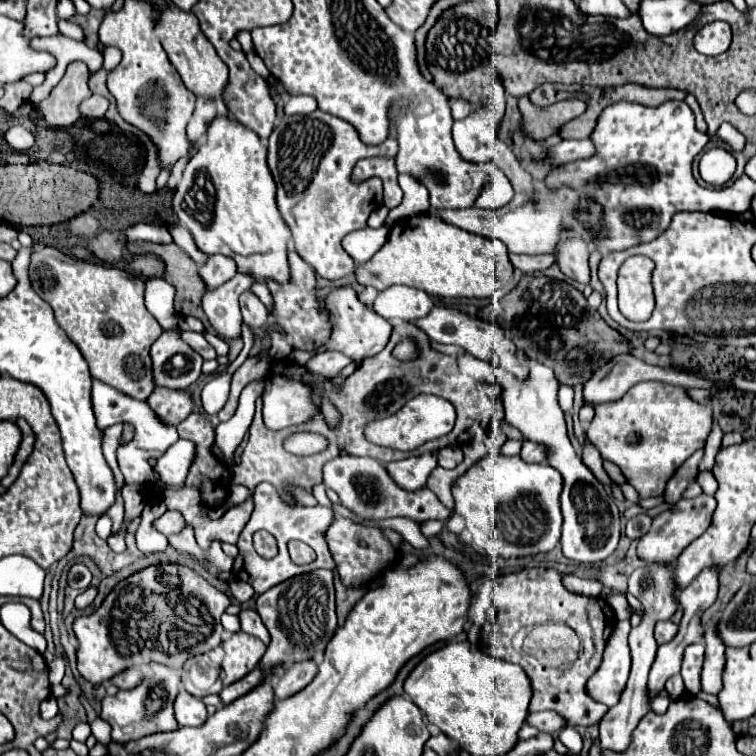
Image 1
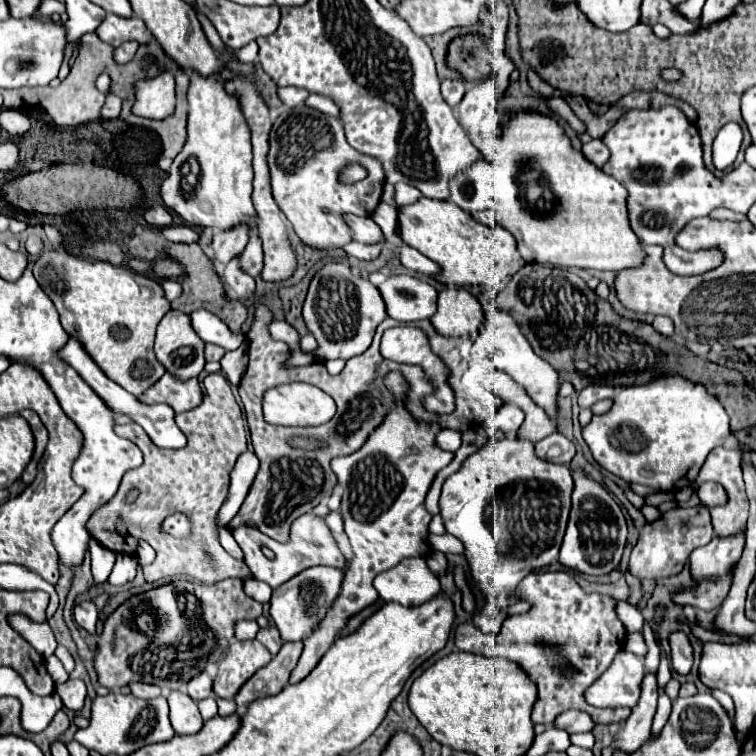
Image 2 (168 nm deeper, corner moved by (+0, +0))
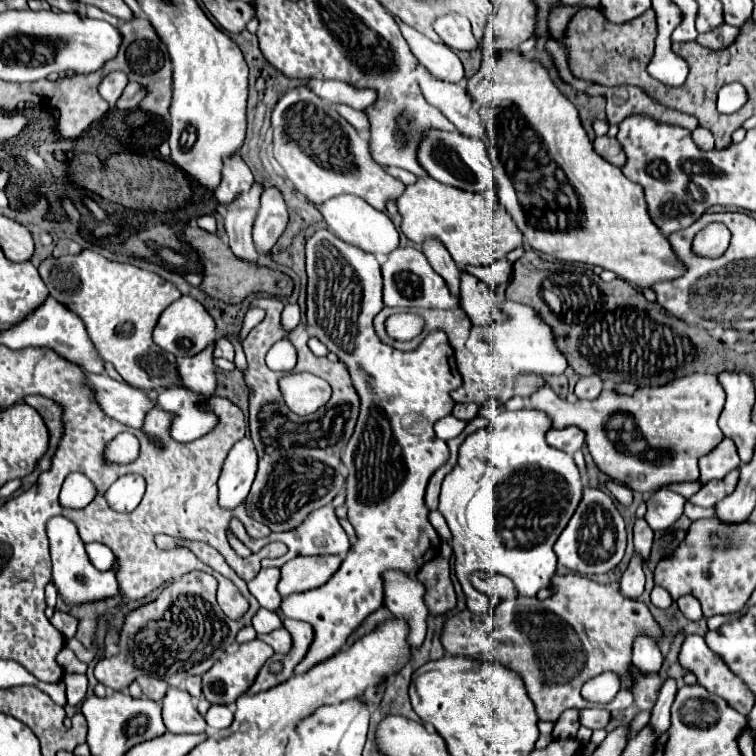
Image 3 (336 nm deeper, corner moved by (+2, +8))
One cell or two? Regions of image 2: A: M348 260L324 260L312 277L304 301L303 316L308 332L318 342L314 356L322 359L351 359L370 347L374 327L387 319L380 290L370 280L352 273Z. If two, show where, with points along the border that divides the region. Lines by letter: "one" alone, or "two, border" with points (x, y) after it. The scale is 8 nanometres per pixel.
A: one

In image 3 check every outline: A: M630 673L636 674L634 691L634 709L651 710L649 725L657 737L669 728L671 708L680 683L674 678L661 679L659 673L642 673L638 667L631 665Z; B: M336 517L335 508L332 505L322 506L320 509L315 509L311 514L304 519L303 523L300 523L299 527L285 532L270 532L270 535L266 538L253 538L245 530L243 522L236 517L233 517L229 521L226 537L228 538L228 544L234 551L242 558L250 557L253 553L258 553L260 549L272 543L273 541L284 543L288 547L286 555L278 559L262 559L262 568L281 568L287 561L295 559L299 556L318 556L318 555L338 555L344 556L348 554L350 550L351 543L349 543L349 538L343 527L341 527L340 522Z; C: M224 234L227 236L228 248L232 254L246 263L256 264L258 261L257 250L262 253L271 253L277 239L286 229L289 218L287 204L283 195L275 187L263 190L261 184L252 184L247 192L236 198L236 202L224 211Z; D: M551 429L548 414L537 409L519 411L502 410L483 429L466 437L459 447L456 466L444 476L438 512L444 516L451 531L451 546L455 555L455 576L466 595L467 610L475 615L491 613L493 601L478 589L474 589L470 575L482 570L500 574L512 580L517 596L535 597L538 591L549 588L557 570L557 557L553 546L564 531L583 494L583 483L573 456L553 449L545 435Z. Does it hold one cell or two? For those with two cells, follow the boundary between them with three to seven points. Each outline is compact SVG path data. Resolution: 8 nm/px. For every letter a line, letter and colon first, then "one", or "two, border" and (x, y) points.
A: two, border (663, 680), (657, 695), (651, 710)
B: two, border (229, 527), (240, 540), (252, 553)
C: two, border (263, 190), (259, 196), (258, 209), (251, 229), (252, 242), (257, 249)
D: one

